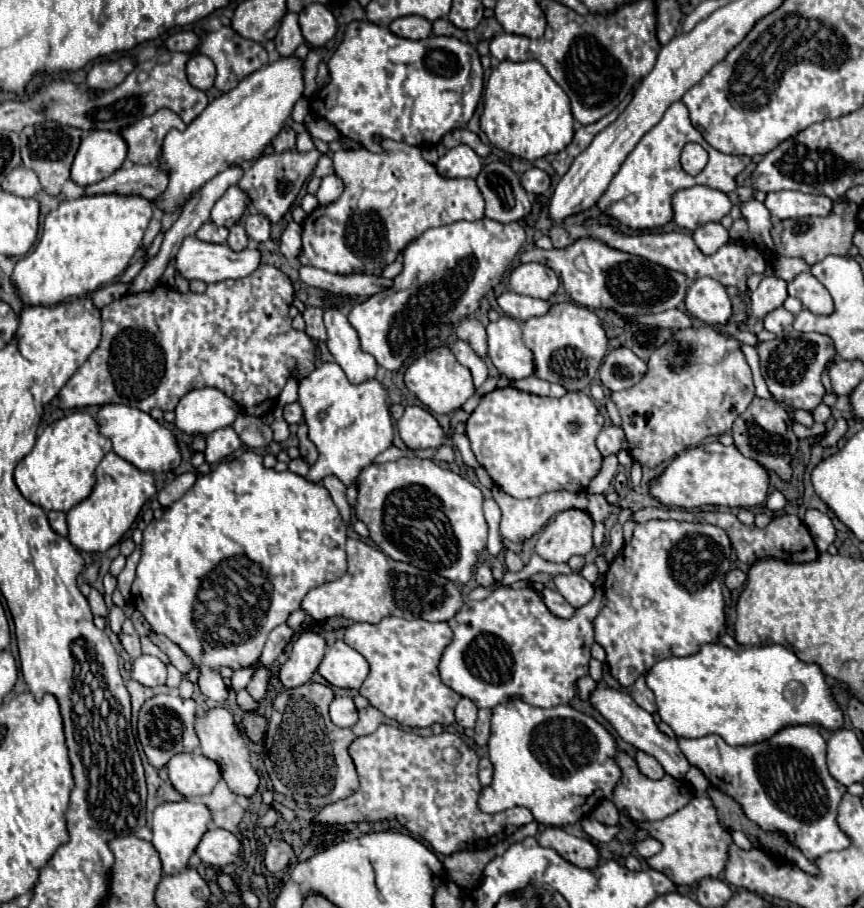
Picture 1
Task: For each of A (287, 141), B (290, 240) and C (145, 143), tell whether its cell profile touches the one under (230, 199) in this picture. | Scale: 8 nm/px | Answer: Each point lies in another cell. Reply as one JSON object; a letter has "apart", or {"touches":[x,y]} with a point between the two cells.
{"A":"apart","B":"apart","C":"apart"}

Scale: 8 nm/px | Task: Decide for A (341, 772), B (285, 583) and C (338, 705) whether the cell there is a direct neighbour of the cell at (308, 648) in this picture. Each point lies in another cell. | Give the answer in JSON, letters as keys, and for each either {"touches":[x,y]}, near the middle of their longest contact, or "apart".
{"A":{"touches":[295,686]},"B":"apart","C":"apart"}

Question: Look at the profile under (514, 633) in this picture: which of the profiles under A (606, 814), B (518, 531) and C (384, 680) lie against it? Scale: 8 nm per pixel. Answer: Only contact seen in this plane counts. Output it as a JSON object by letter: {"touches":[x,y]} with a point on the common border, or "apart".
{"A":"apart","B":"apart","C":{"touches":[439,662]}}

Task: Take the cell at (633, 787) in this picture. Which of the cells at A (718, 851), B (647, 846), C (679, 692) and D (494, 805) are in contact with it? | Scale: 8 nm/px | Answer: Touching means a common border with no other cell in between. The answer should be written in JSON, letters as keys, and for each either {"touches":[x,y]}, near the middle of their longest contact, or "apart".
{"A":{"touches":[655,820]},"B":"apart","C":"apart","D":{"touches":[620,775]}}

